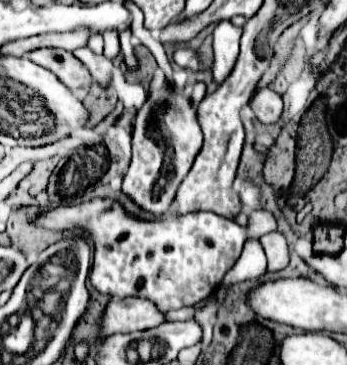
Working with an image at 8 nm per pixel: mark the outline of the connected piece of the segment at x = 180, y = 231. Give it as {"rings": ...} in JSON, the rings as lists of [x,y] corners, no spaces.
{"rings":[[[93,198],[75,206],[57,206],[43,212],[35,224],[51,232],[83,230],[95,248],[89,274],[91,286],[115,300],[129,296],[145,298],[153,302],[159,312],[195,306],[207,298],[219,286],[225,272],[237,262],[249,238],[277,230],[277,222],[267,210],[251,212],[247,226],[239,226],[215,212],[189,212],[167,220],[141,220],[131,216],[113,198]]]}

